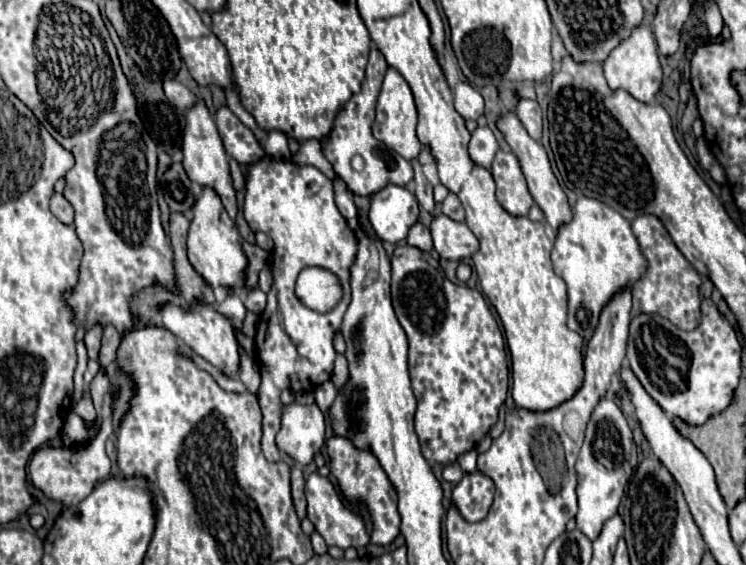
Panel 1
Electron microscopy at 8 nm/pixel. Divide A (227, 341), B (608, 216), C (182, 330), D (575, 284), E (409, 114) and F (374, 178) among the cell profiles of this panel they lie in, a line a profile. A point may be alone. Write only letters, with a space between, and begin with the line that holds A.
A C
B D
E
F

